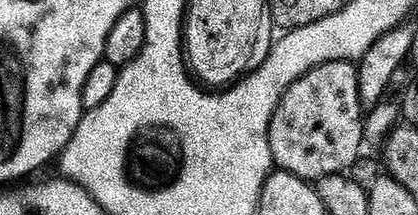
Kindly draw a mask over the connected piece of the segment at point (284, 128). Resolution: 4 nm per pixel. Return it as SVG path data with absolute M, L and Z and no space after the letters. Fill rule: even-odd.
M329 62L309 70L300 80L296 80L296 84L292 84L292 88L288 88L288 92L284 92L270 125L270 147L275 167L311 184L316 184L321 178L353 171L364 151L364 136L364 107L358 67L354 62Z

